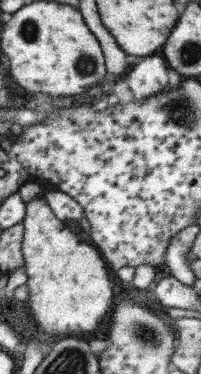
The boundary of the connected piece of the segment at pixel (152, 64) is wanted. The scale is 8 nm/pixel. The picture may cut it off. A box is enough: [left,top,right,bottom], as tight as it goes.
[121,55,168,102]

